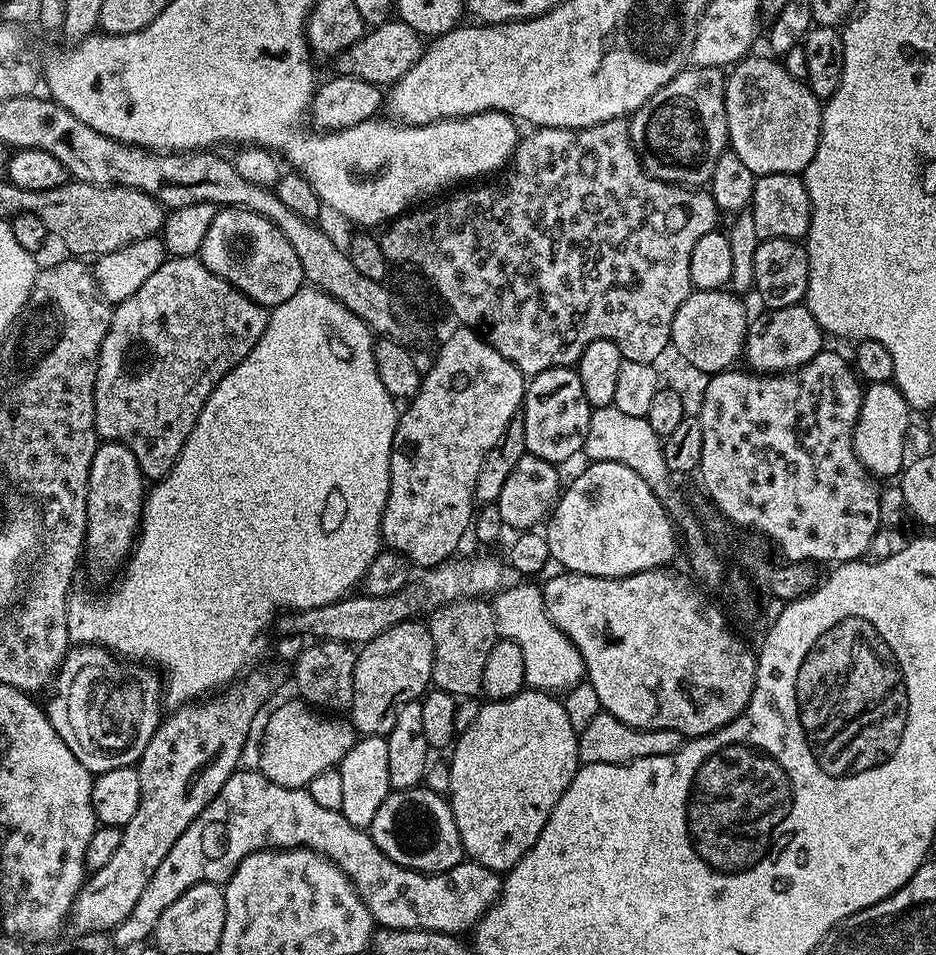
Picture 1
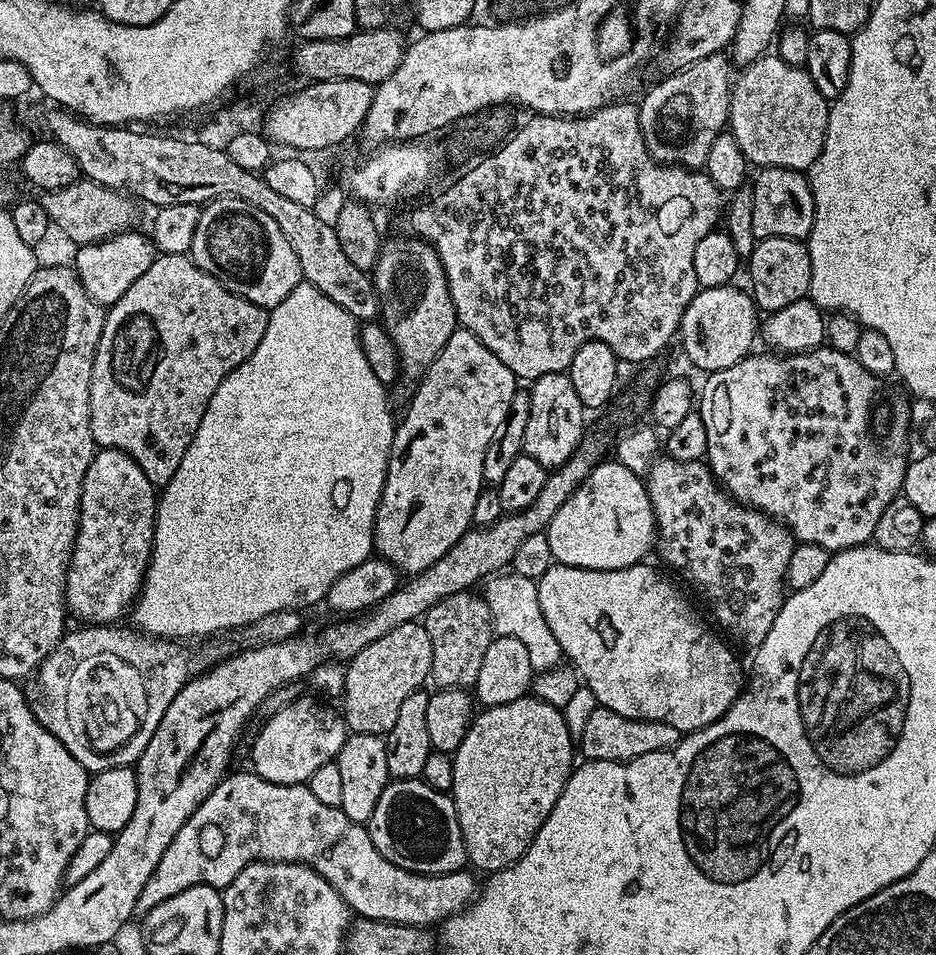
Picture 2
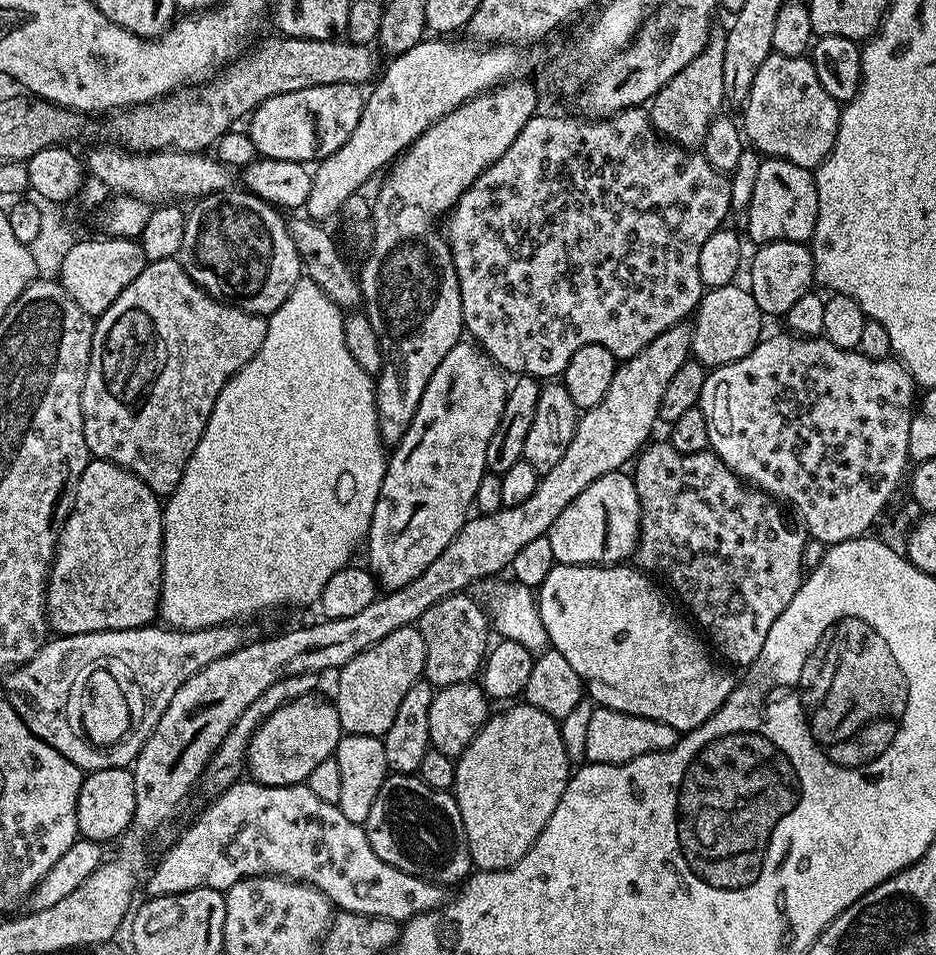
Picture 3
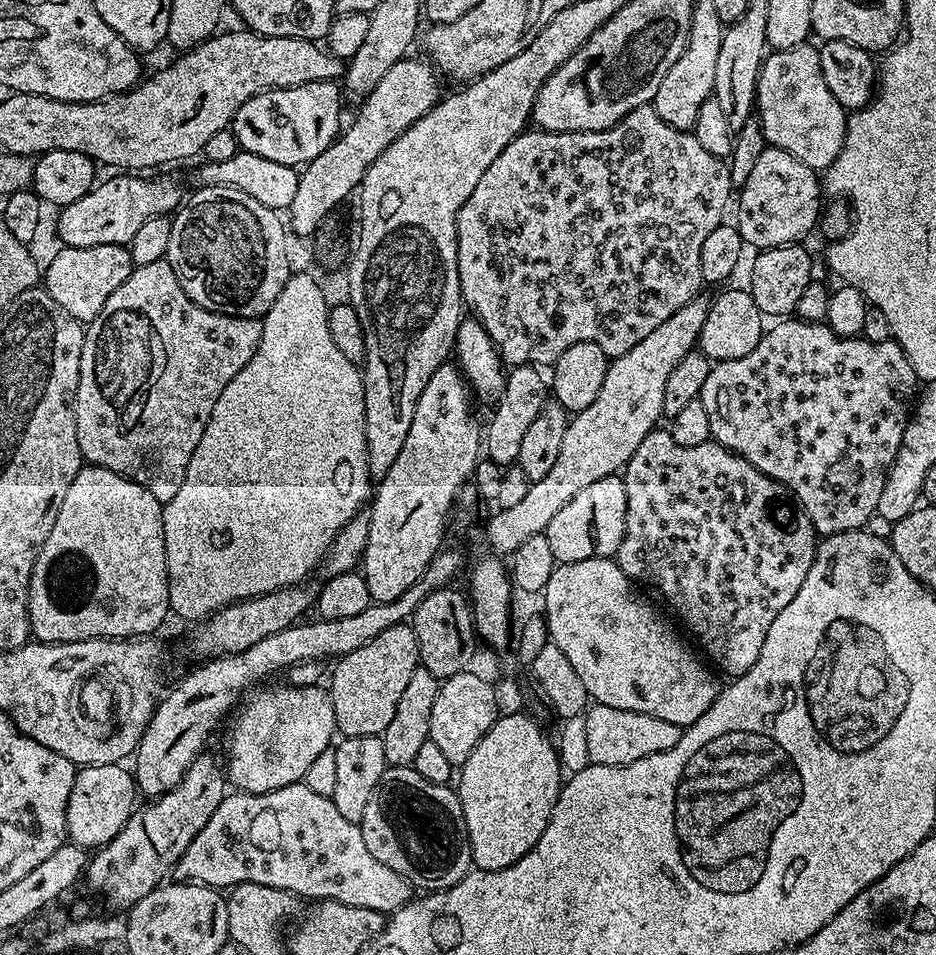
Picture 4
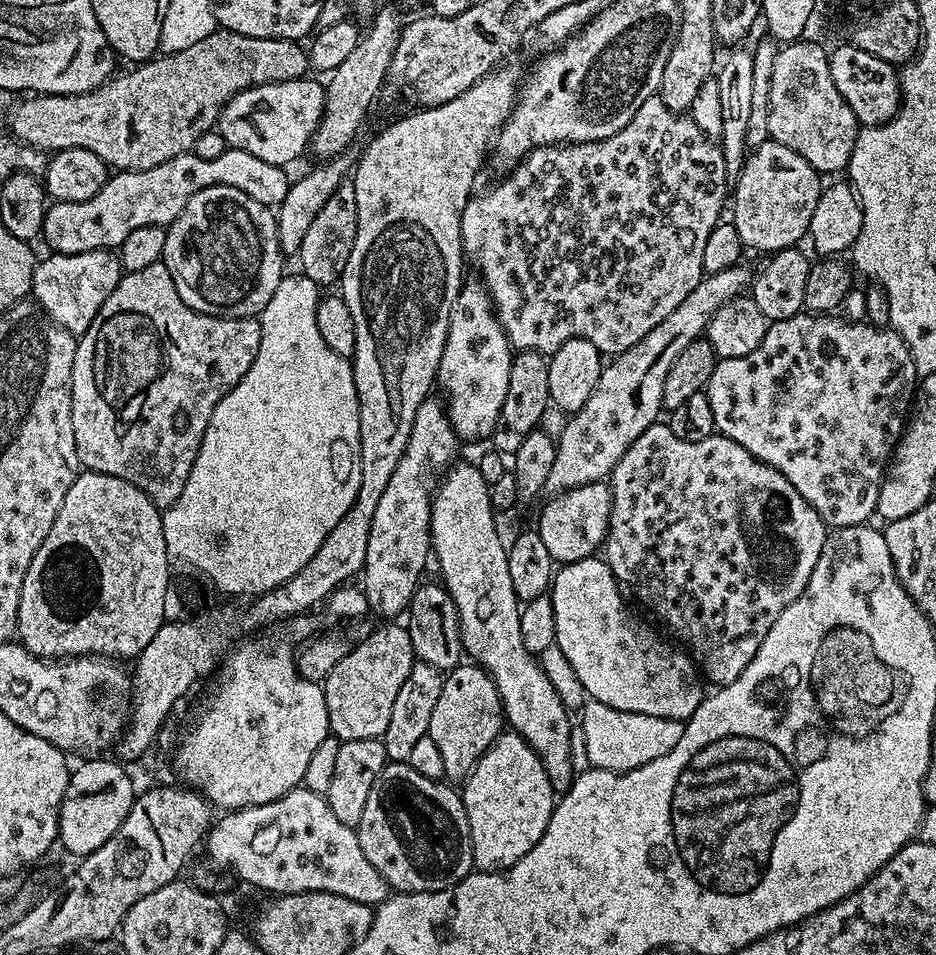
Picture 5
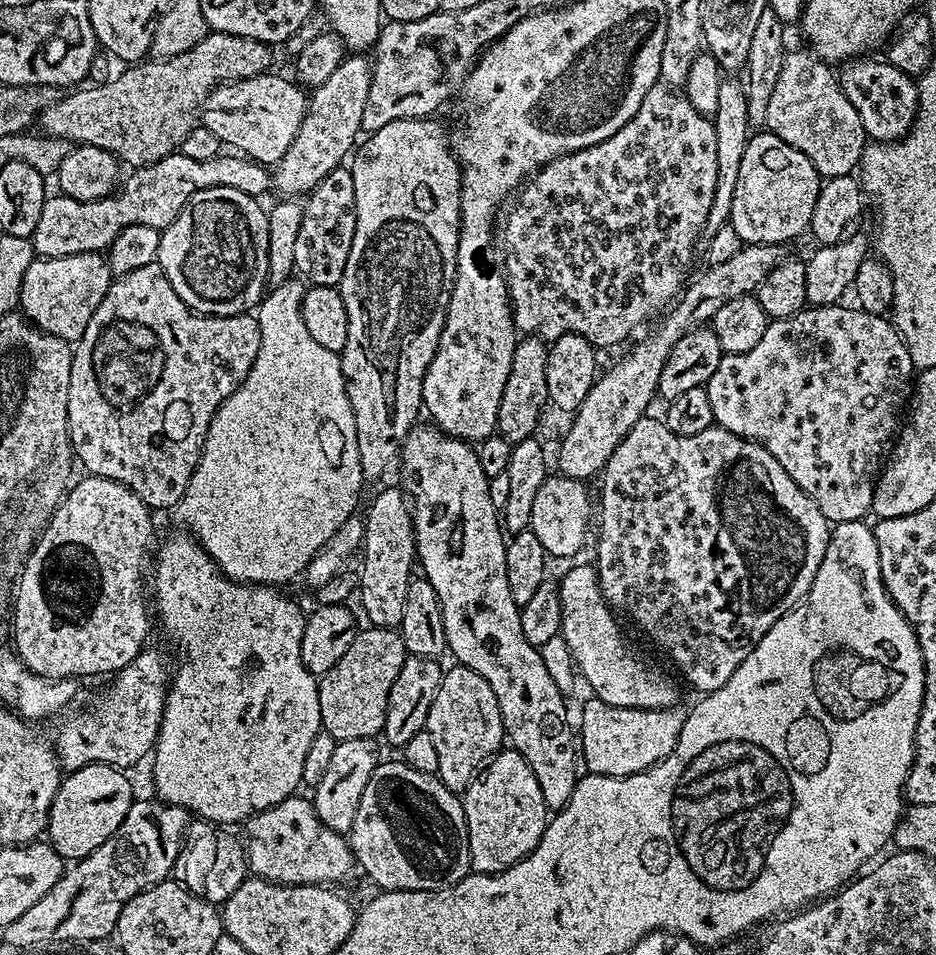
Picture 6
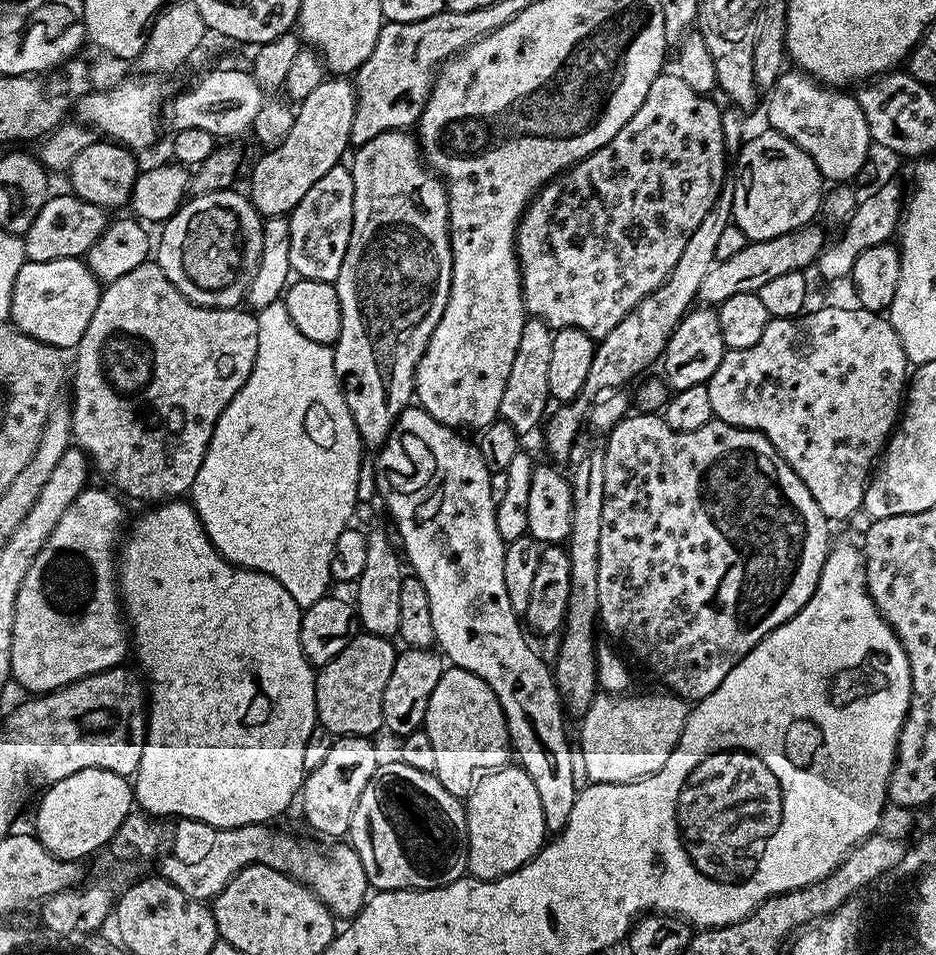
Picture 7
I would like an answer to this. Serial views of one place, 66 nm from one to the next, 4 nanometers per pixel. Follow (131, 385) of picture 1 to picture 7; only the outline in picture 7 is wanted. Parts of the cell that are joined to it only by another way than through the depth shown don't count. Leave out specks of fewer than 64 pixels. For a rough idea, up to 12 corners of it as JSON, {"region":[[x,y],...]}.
{"region":[[155,262],[101,291],[72,439],[136,500],[191,493],[258,358],[243,307]]}

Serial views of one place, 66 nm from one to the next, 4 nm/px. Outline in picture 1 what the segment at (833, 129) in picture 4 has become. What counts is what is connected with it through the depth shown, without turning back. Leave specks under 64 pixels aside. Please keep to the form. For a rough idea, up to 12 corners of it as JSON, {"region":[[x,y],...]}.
{"region":[[779,59],[724,81],[730,150],[756,177],[803,173],[822,102]]}

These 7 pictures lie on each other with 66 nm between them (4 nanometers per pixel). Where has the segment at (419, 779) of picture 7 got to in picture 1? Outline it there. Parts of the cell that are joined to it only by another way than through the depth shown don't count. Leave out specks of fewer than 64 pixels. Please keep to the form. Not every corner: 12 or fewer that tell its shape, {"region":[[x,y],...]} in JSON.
{"region":[[423,786],[389,792],[370,831],[415,872],[465,859],[451,803]]}

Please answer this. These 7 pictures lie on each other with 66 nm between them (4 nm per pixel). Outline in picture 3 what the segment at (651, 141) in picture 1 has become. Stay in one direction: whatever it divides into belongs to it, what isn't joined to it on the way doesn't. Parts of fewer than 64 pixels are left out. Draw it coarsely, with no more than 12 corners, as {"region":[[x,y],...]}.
{"region":[[727,31],[650,101],[656,135],[696,150],[725,107]]}

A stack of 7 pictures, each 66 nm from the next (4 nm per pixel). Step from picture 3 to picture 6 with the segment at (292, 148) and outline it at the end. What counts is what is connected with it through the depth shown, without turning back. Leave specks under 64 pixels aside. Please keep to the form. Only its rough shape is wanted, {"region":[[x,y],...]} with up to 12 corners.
{"region":[[295,79],[222,84],[203,127],[265,166],[290,149],[309,101]]}

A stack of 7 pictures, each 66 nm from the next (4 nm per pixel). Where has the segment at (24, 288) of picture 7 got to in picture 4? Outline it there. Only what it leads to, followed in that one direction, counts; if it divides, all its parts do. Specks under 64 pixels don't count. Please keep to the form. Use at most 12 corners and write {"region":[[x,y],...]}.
{"region":[[123,244],[61,247],[42,287],[81,322],[130,278]]}

